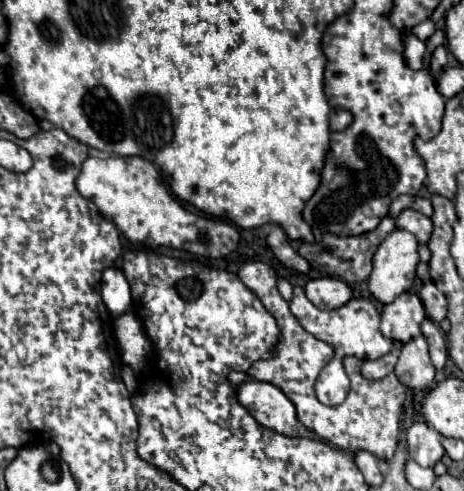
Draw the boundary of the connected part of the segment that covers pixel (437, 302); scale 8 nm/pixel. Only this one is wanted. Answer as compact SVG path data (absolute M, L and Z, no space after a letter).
M425 282L421 292L419 292L425 312L433 322L441 322L447 316L447 298L445 294L433 284L433 282Z

